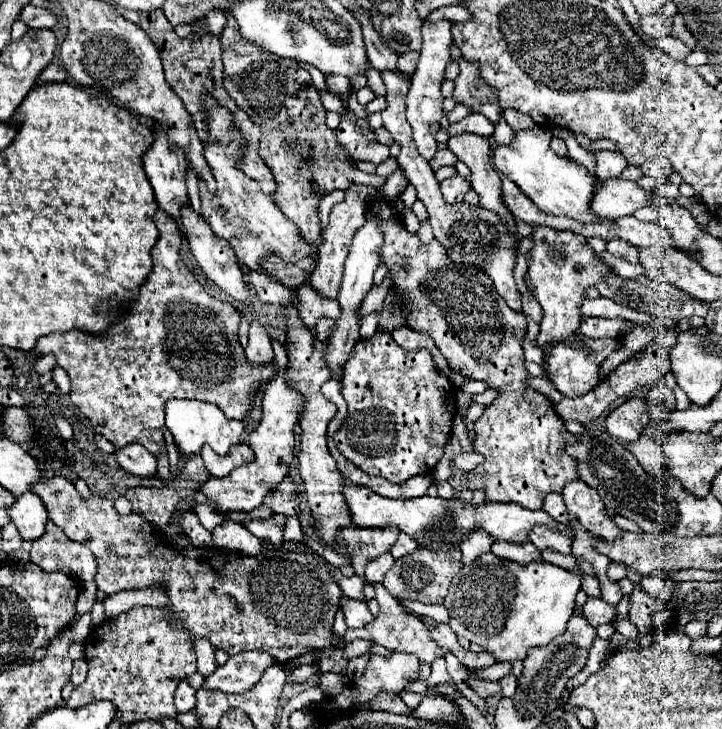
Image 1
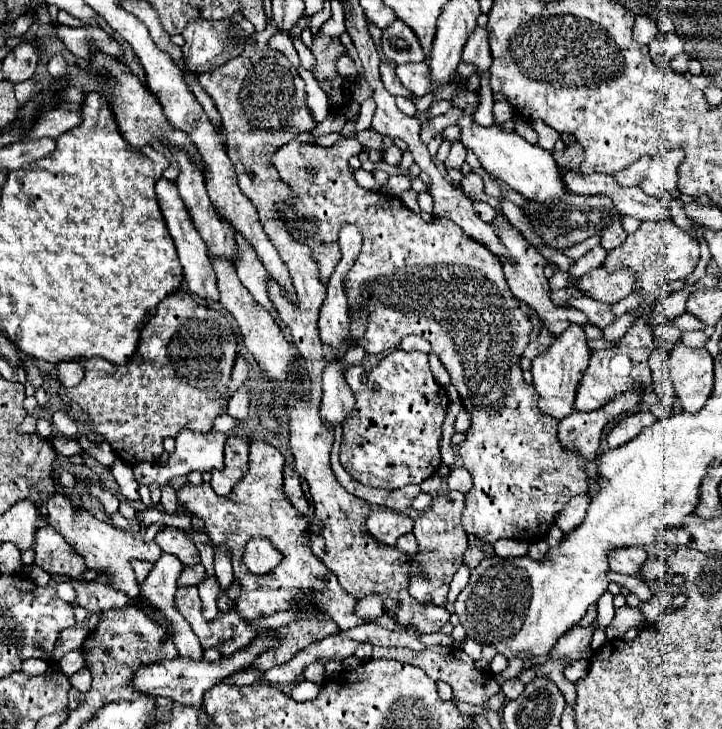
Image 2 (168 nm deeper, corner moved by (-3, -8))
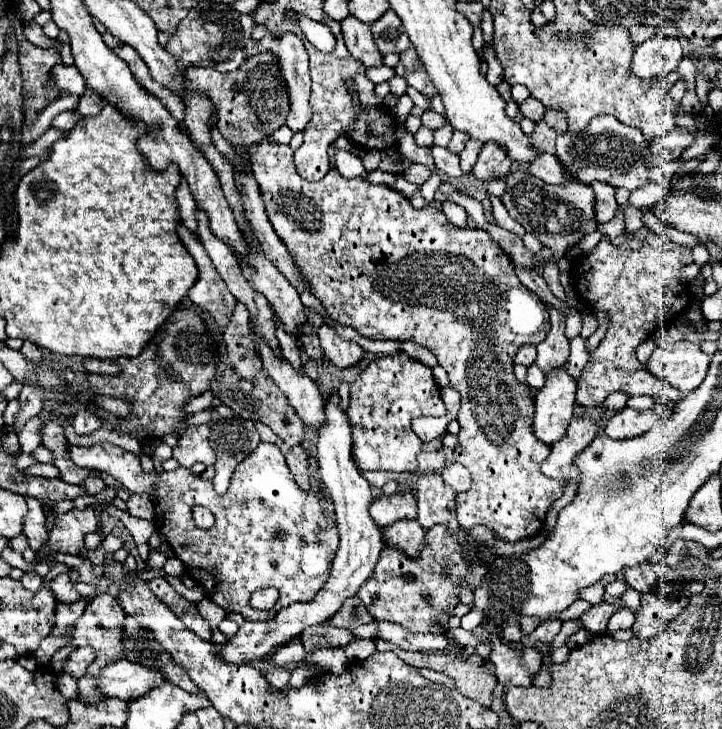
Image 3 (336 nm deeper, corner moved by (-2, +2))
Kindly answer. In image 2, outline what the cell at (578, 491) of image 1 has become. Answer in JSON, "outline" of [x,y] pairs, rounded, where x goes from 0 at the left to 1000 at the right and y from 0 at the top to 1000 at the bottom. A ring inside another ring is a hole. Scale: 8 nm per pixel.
{"outline":[[[881,750],[856,753],[856,756],[845,759],[845,781],[859,789],[886,791],[886,781],[895,767],[898,767],[898,761],[892,753],[881,753]]]}

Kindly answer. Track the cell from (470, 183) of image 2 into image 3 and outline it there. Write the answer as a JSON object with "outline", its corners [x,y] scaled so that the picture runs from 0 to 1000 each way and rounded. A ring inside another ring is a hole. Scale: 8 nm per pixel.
{"outline":[[[669,199],[658,229],[652,232],[652,240],[666,246],[666,248],[680,248],[680,246],[697,246],[708,235],[705,218],[688,199]]]}

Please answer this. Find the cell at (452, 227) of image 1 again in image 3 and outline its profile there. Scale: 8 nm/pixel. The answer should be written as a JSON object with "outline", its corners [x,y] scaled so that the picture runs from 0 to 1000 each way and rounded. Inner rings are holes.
{"outline":[[[483,21],[483,23],[478,23],[472,29],[472,43],[475,43],[475,51],[478,51],[481,70],[492,81],[497,81],[506,92],[525,92],[525,89],[530,89],[530,75],[522,67],[517,51],[514,51],[511,34],[503,34],[489,21]]]}

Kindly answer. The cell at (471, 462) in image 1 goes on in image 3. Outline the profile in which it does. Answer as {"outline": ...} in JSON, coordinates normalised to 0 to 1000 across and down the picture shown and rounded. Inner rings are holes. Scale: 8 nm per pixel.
{"outline":[[[625,635],[611,646],[611,654],[619,665],[625,665],[630,674],[647,674],[652,668],[652,652],[641,638]]]}

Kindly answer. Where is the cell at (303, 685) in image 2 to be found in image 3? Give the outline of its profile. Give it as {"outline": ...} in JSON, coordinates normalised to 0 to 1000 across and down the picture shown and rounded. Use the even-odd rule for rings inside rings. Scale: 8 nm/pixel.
{"outline":[[[381,918],[375,923],[370,923],[367,929],[373,929],[373,937],[381,942],[381,945],[395,945],[400,940],[400,929],[403,923],[398,918]]]}

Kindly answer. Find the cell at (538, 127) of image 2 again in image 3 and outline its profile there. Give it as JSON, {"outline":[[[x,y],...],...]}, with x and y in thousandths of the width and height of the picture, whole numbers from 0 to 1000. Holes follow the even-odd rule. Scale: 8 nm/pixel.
{"outline":[[[733,133],[730,139],[719,141],[719,152],[722,152],[727,160],[738,163],[741,169],[747,169],[747,166],[752,166],[752,155],[755,155],[755,147],[752,147],[752,144],[749,144],[744,136]]]}

